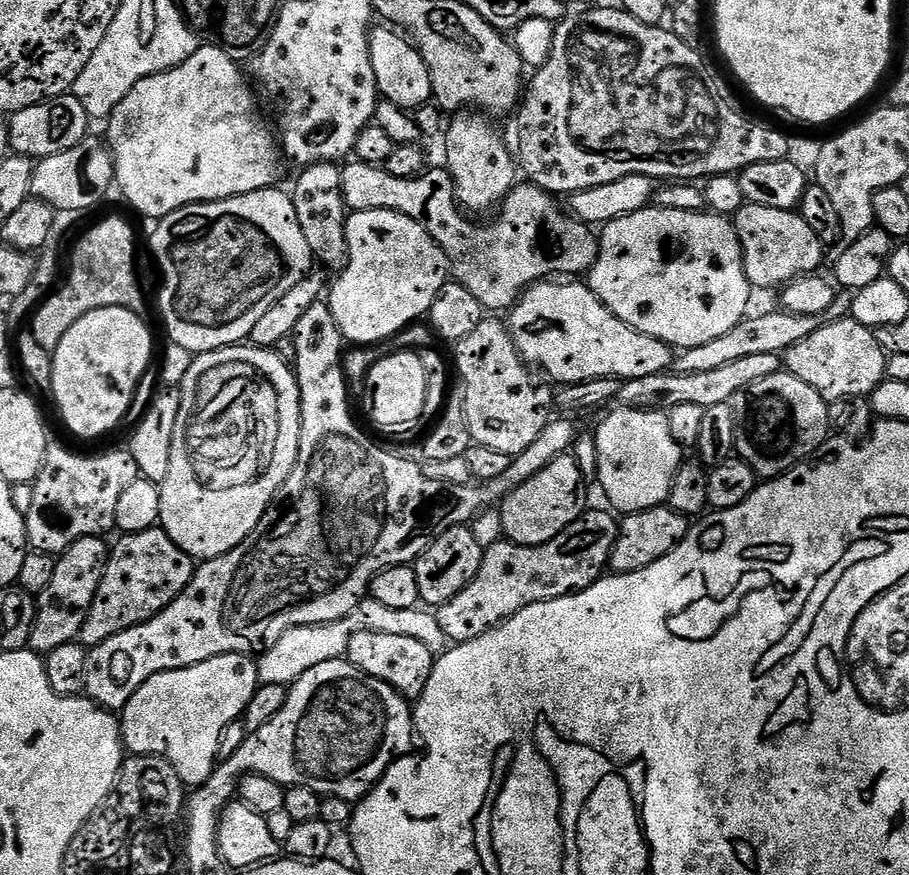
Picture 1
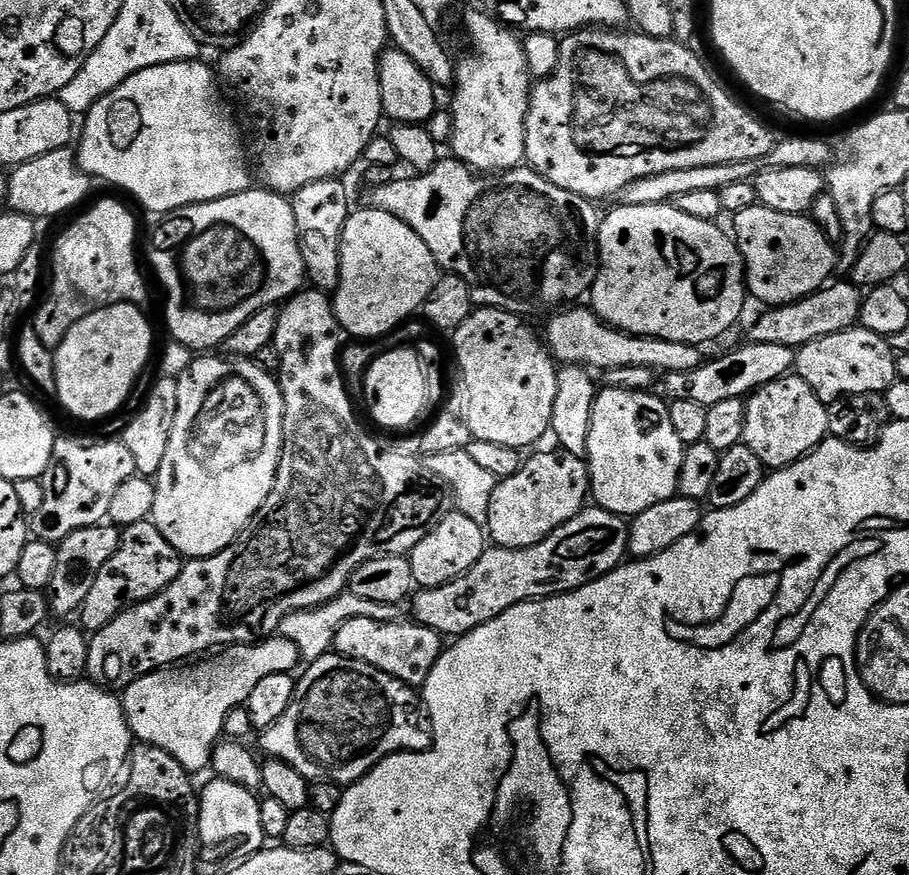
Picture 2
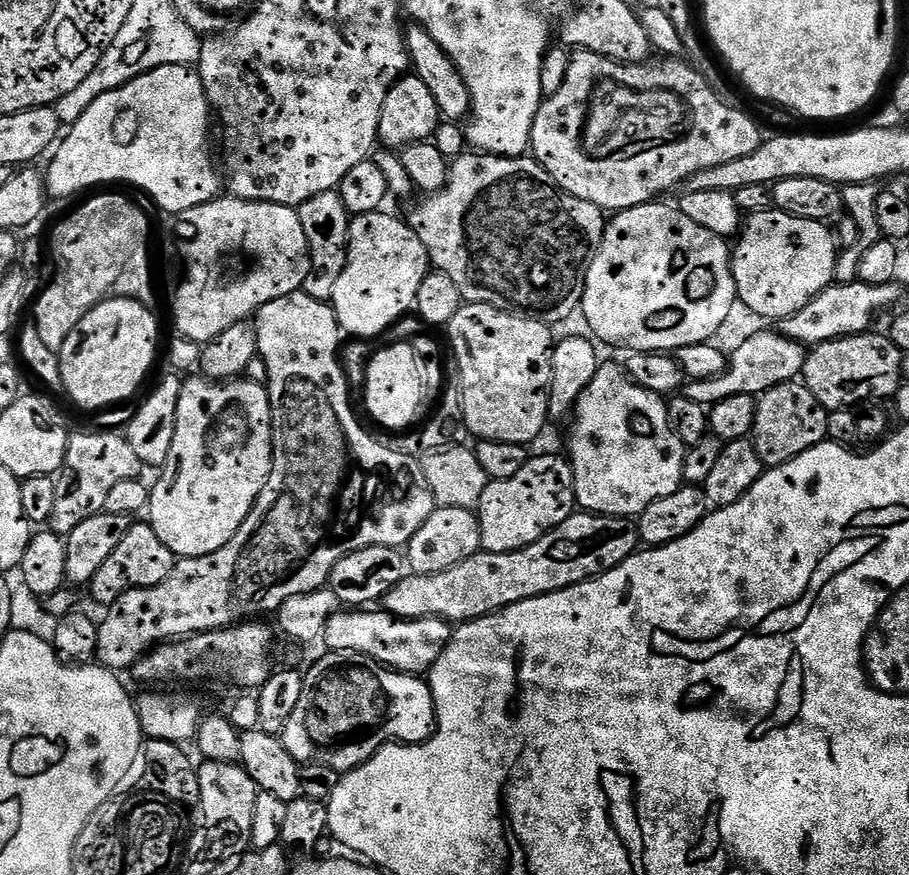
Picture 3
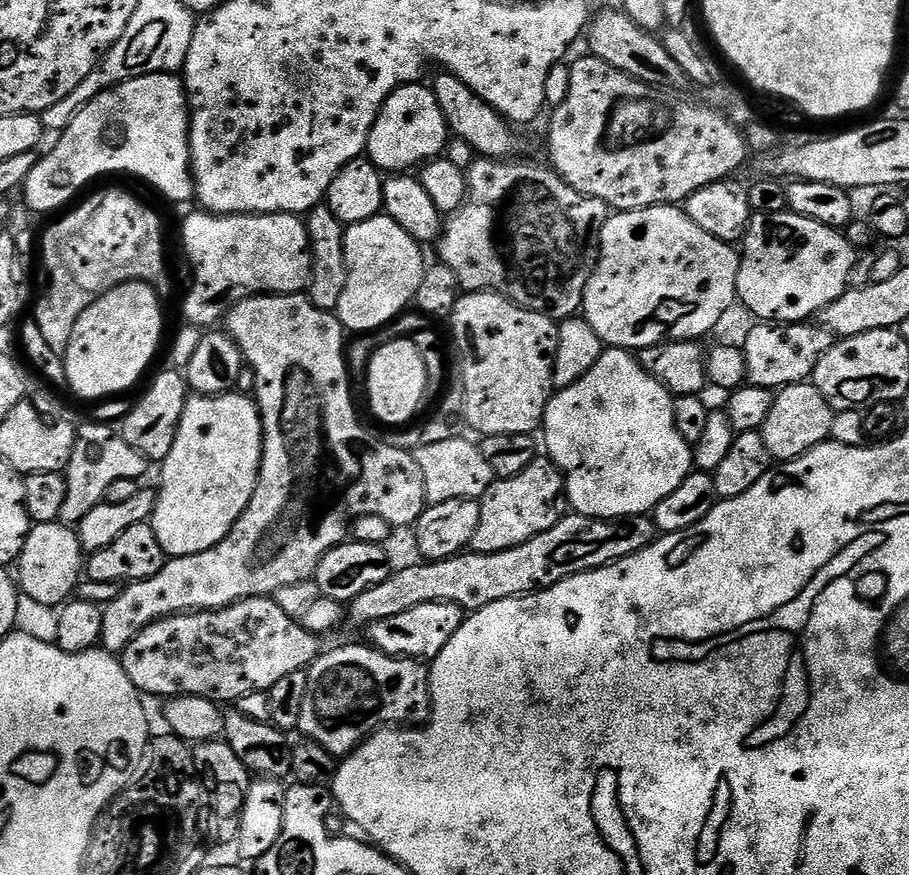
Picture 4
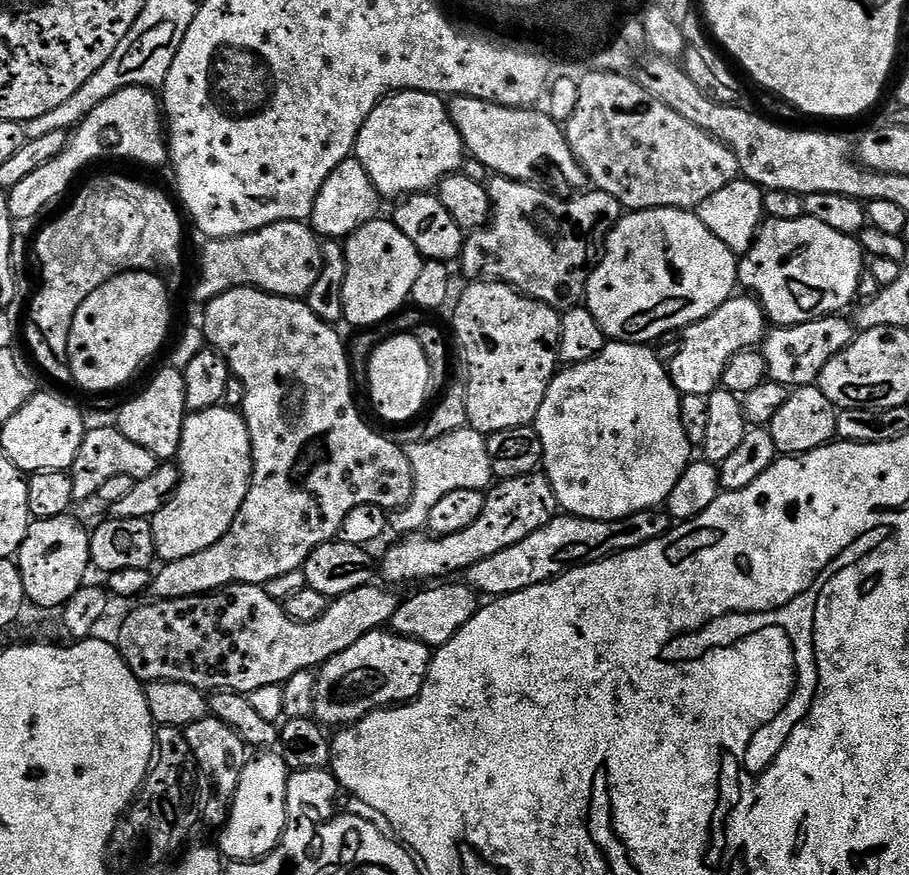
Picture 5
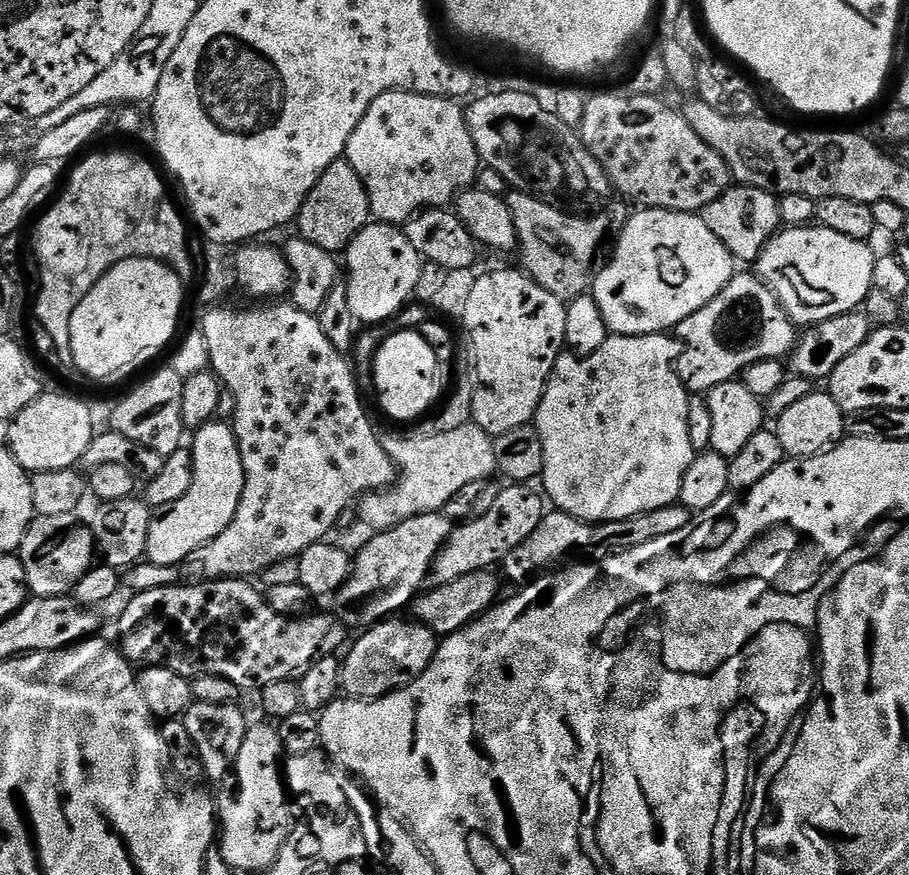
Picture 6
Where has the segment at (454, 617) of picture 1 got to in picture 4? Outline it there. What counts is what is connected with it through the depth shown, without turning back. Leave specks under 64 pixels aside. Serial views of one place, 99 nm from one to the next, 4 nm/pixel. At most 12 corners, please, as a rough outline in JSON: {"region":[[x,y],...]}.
{"region":[[565,515],[498,554],[415,562],[347,605],[367,626],[465,613],[604,568],[658,538],[651,515]]}

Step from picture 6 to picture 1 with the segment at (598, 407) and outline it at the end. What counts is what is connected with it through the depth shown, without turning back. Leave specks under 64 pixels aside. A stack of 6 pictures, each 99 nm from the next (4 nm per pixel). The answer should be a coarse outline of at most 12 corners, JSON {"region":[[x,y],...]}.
{"region":[[616,406],[594,432],[620,514],[659,508],[682,463],[667,415]]}

